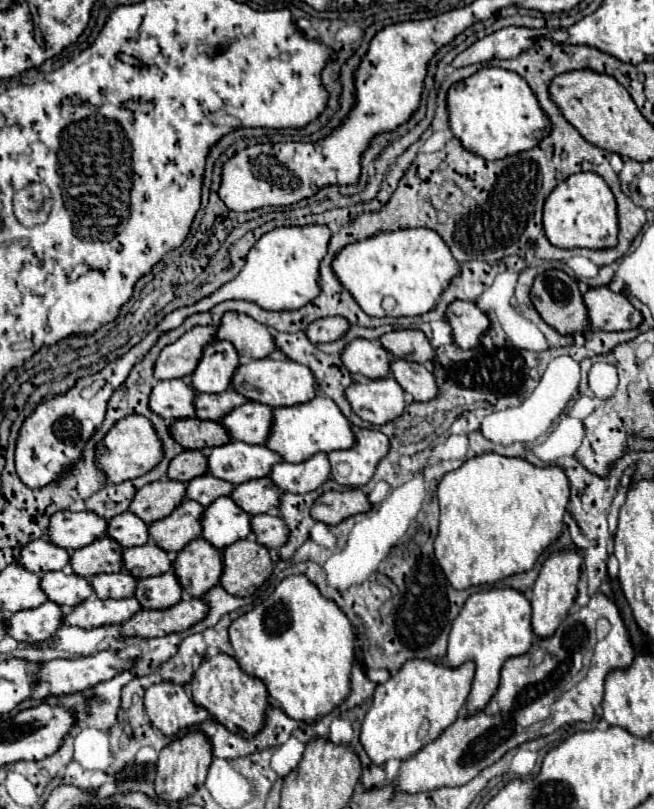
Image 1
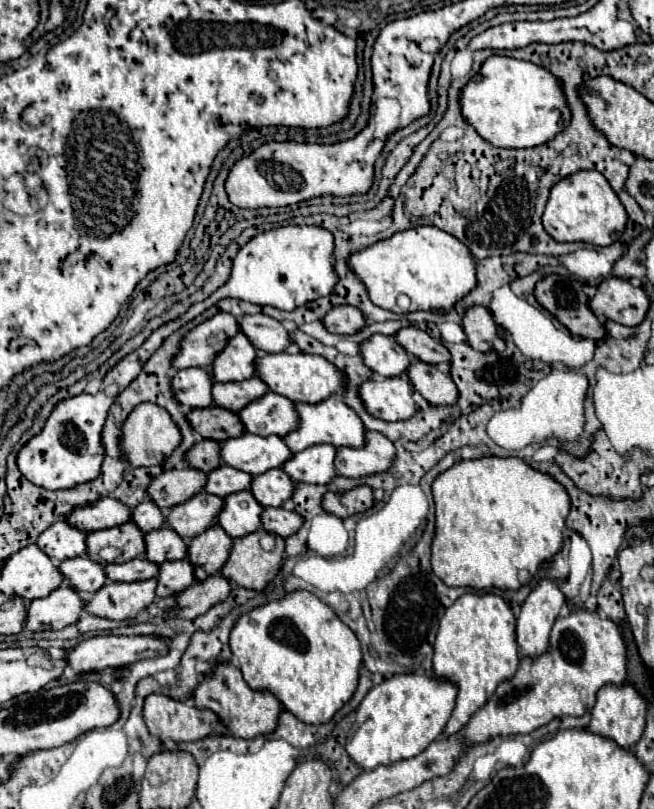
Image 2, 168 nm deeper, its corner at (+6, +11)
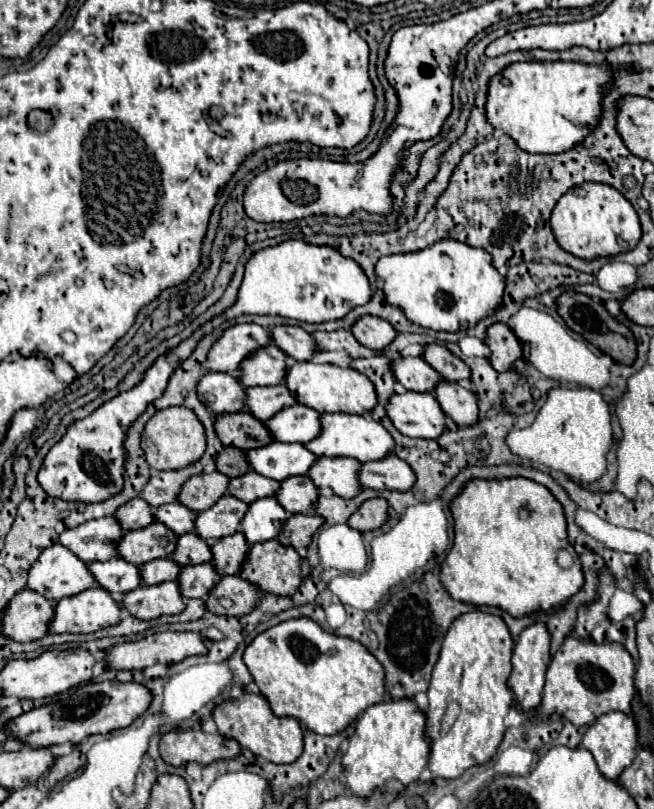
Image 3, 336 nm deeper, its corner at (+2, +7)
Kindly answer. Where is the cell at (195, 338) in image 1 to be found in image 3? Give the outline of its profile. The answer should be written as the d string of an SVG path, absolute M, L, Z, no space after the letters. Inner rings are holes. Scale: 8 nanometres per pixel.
M234 324L222 332L222 336L210 348L206 362L202 364L214 372L236 372L240 360L270 342L270 332L258 324Z

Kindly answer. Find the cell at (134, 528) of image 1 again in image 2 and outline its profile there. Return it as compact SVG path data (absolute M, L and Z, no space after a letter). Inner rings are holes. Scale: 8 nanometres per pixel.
M148 500L132 510L132 522L136 522L142 532L152 532L166 524L166 516L152 500Z

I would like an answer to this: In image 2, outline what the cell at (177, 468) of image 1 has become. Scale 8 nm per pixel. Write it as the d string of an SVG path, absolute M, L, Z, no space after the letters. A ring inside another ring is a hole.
M202 440L196 446L192 446L192 450L188 450L186 460L192 468L198 468L208 474L208 472L222 466L220 444L216 440Z

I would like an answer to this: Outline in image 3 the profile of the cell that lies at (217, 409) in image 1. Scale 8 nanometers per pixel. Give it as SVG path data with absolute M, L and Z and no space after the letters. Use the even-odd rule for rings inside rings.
M284 384L256 386L256 388L246 388L244 392L246 392L246 398L244 398L246 410L262 422L272 418L282 408L296 404L294 396L288 392L288 388Z

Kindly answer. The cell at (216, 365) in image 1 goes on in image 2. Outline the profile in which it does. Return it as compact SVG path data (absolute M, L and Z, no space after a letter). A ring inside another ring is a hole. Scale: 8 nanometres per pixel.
M238 332L228 346L214 360L214 380L218 382L238 382L248 380L256 374L258 350L254 344Z

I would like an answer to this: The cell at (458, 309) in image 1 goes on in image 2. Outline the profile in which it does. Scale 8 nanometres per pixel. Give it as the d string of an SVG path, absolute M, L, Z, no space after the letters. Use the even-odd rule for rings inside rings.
M472 306L464 320L462 328L468 336L468 344L478 352L490 352L494 348L494 340L498 338L498 326L484 306Z

